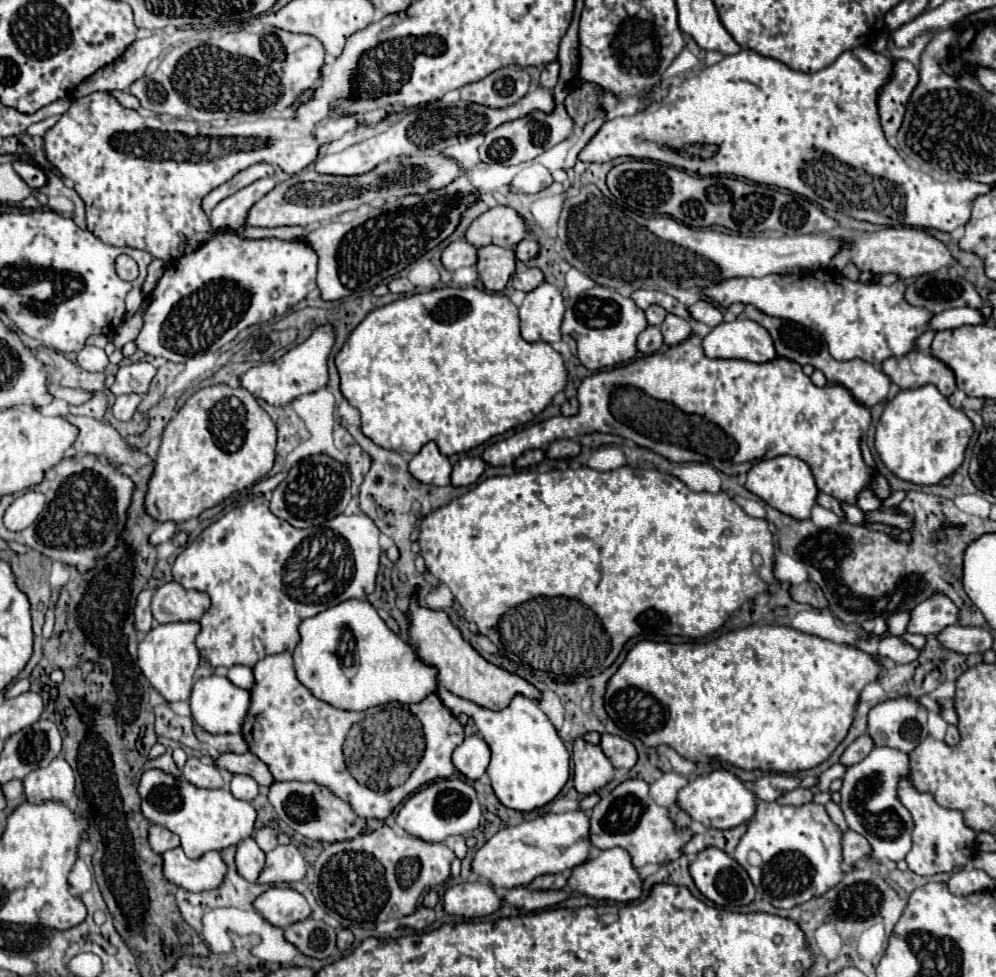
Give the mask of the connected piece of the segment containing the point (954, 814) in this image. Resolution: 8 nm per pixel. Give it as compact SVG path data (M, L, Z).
M909 776L899 784L899 800L913 816L913 848L905 856L911 872L921 876L931 876L937 872L953 872L963 868L977 852L977 834L965 824L963 812L941 808L935 798L927 792L919 792Z

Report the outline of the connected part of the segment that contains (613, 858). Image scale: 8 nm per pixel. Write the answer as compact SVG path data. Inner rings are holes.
M611 848L603 850L597 856L593 856L589 862L573 868L569 878L569 888L575 892L583 892L587 896L593 896L597 900L615 900L615 902L631 902L641 898L643 894L643 880L639 876L639 870L633 868L629 852L623 848Z

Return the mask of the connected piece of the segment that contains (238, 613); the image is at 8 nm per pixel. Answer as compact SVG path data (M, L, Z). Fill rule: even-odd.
M257 496L243 506L233 508L217 522L209 524L191 544L183 548L173 564L173 578L187 590L207 592L211 598L211 608L201 618L201 632L197 636L197 648L201 658L207 658L213 668L225 666L231 668L235 664L243 664L253 668L259 660L279 652L293 652L299 634L297 628L305 618L311 618L335 604L357 598L365 600L375 590L375 574L379 568L379 528L365 514L353 516L337 516L323 526L315 528L293 528L285 520L277 518L269 510L269 502L263 496ZM311 546L323 546L323 554L329 552L335 558L335 568L325 584L309 590L305 588L305 578L315 570L315 558L311 554Z

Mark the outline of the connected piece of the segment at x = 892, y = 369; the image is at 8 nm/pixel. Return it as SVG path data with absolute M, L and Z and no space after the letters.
M909 352L903 358L889 358L883 362L881 370L899 388L919 388L925 384L935 384L943 396L951 396L957 388L953 370L935 356L925 356L921 352Z

